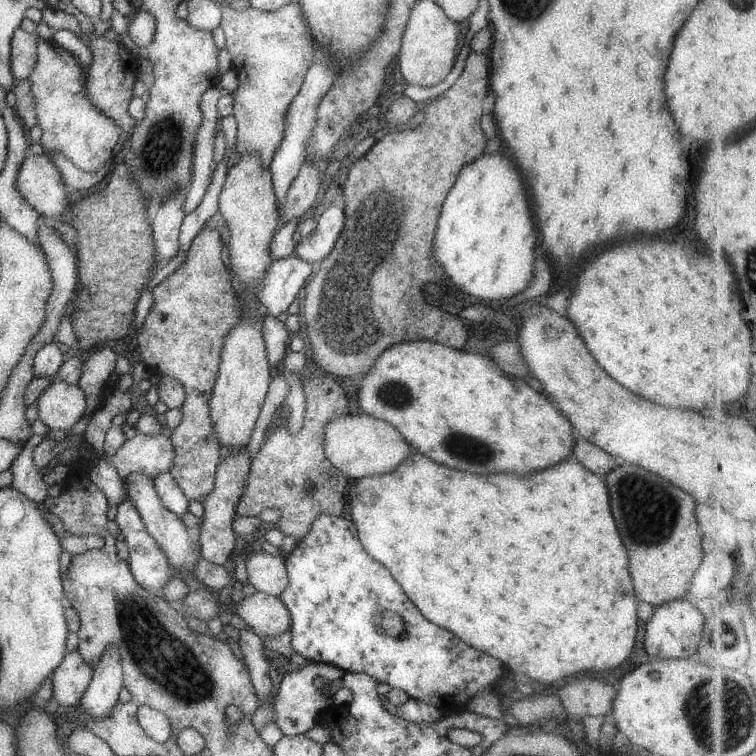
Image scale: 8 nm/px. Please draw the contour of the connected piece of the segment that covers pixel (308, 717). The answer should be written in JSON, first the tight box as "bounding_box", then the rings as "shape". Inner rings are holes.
{"bounding_box":[273,666,332,735],"shape":[[[296,666],[295,670],[285,673],[280,680],[273,698],[273,714],[275,724],[283,735],[302,735],[318,723],[318,717],[331,705],[332,700],[313,684],[312,678],[315,676],[313,670],[311,666]]]}

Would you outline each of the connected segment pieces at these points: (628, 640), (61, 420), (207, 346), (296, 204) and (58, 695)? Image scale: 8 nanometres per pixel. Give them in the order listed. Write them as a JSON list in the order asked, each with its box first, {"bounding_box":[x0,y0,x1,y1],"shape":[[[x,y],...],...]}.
[{"bounding_box":[348,450,637,684],"shape":[[[411,450],[395,470],[389,474],[373,474],[357,478],[351,489],[348,490],[351,507],[351,522],[357,529],[359,542],[365,552],[380,562],[401,586],[407,598],[415,605],[415,608],[430,623],[433,623],[454,634],[463,644],[489,654],[491,658],[499,660],[513,672],[525,674],[531,680],[549,684],[557,680],[567,680],[567,676],[581,674],[581,672],[603,672],[609,668],[615,668],[623,662],[633,644],[637,634],[637,617],[635,616],[634,588],[629,572],[627,572],[627,552],[623,548],[623,542],[617,534],[615,522],[609,512],[609,496],[604,480],[595,476],[590,470],[585,470],[577,462],[559,462],[551,468],[545,468],[541,472],[517,476],[517,474],[487,474],[487,476],[473,476],[463,474],[457,470],[451,470],[447,466],[439,466],[419,452]]]},{"bounding_box":[34,382,86,432],"shape":[[[51,382],[34,402],[37,418],[51,430],[66,432],[83,416],[86,399],[77,385]]]},{"bounding_box":[137,224,241,501],"shape":[[[207,224],[193,236],[187,254],[181,265],[169,276],[152,287],[153,302],[146,314],[141,327],[137,331],[137,342],[140,357],[147,368],[151,368],[155,375],[171,376],[184,388],[185,398],[181,408],[181,422],[172,428],[169,440],[173,446],[173,461],[169,474],[188,501],[202,501],[213,490],[214,476],[222,450],[215,438],[211,418],[209,418],[209,400],[214,386],[219,356],[221,356],[221,342],[223,336],[235,326],[241,308],[237,293],[230,285],[230,274],[221,261],[221,236],[217,230],[211,230]]]},{"bounding_box":[279,161,321,226],"shape":[[[305,161],[297,171],[293,182],[287,188],[285,200],[281,204],[279,214],[280,226],[293,218],[299,218],[301,214],[313,204],[321,183],[321,172],[311,161]]]},{"bounding_box":[51,650,92,708],"shape":[[[77,650],[67,652],[51,676],[52,695],[61,708],[75,706],[91,680],[92,667]]]}]

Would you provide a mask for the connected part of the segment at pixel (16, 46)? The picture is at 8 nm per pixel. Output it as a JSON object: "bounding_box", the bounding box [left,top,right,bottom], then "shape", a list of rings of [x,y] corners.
{"bounding_box":[10,27,38,80],"shape":[[[17,27],[10,42],[11,76],[17,80],[29,78],[36,62],[36,48],[38,42],[36,34],[31,34]]]}

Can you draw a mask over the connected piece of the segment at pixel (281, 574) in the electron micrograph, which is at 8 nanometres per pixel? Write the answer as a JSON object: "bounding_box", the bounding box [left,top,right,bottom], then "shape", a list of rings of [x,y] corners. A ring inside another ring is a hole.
{"bounding_box":[245,547,287,597],"shape":[[[256,547],[245,561],[247,582],[255,590],[279,597],[287,588],[287,573],[284,558],[262,553]]]}

